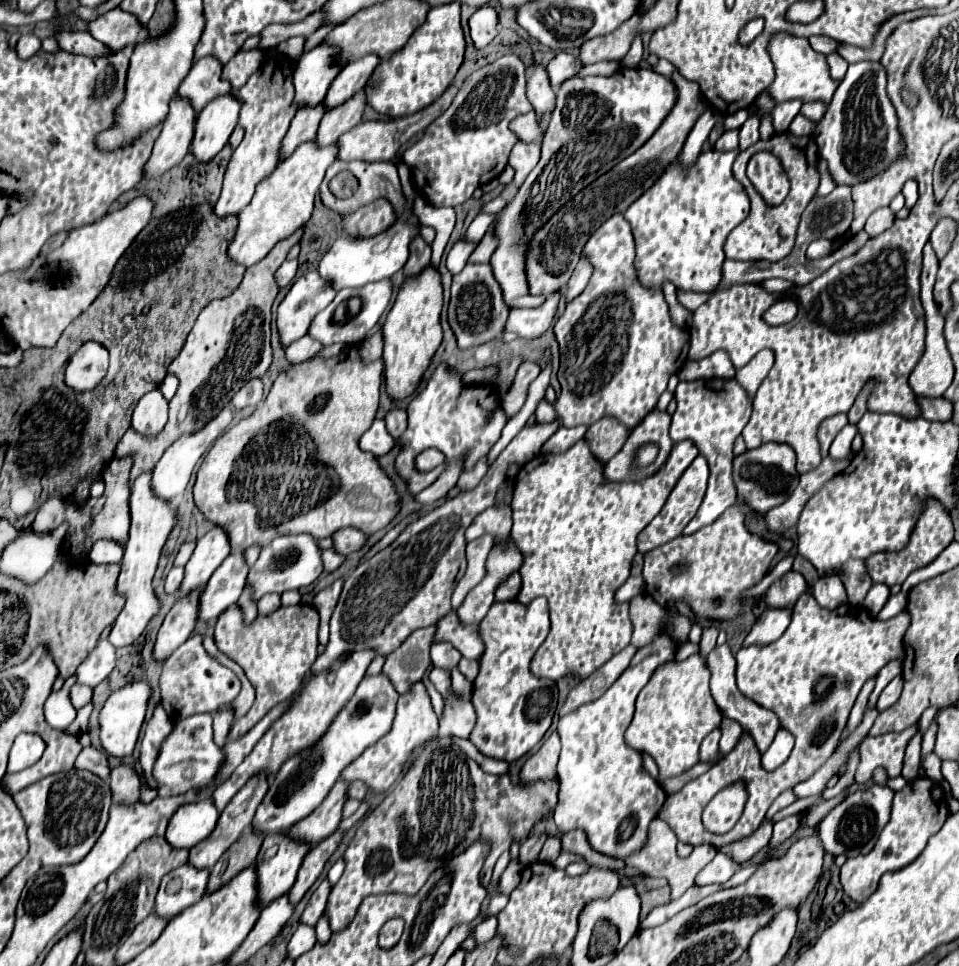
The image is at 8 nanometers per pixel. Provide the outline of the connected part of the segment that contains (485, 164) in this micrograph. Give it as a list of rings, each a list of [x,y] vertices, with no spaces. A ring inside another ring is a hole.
[[[506,54],[476,70],[466,78],[450,108],[426,128],[424,138],[402,154],[402,160],[410,168],[414,190],[434,206],[458,206],[472,198],[472,192],[478,186],[488,184],[508,166],[510,150],[518,142],[518,136],[510,130],[510,122],[530,110],[532,104],[526,98],[526,66],[518,56]]]

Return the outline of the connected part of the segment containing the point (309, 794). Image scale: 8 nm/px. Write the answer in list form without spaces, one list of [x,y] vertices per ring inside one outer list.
[[[364,676],[360,690],[356,690],[356,694],[352,694],[352,698],[344,704],[344,710],[336,714],[332,726],[328,726],[324,732],[324,738],[320,738],[316,746],[310,746],[308,750],[288,758],[288,762],[280,766],[280,772],[274,776],[270,790],[256,810],[252,828],[262,830],[264,834],[288,830],[292,824],[300,822],[300,818],[306,818],[312,810],[316,810],[316,806],[326,798],[334,782],[340,778],[342,770],[352,764],[354,758],[358,758],[368,746],[388,734],[394,720],[396,700],[398,692],[394,690],[388,676]]]

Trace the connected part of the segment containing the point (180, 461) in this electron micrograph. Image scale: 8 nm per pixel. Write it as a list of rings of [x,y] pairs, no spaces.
[[[226,406],[216,418],[212,418],[212,422],[208,422],[208,426],[196,430],[196,434],[182,434],[160,458],[160,462],[154,466],[152,470],[152,490],[156,496],[168,500],[168,498],[176,498],[184,492],[184,488],[190,482],[192,470],[196,466],[196,462],[202,458],[202,454],[214,444],[214,440],[228,428],[228,424],[232,422],[232,408]]]

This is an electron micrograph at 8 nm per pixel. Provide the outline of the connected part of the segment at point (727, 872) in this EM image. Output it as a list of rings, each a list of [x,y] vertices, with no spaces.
[[[716,854],[716,858],[698,874],[700,884],[722,884],[726,882],[738,868],[738,862],[726,858],[726,854]]]

